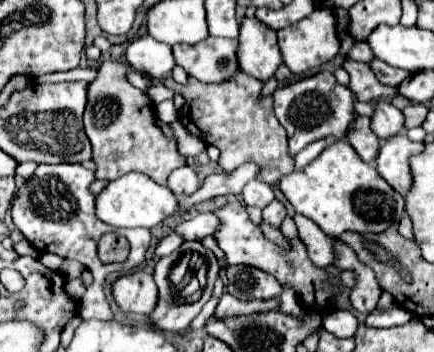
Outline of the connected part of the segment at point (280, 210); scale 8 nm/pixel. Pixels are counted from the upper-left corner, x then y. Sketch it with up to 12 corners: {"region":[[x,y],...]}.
{"region":[[277,199],[263,209],[263,221],[275,229],[281,227],[285,215]]}

